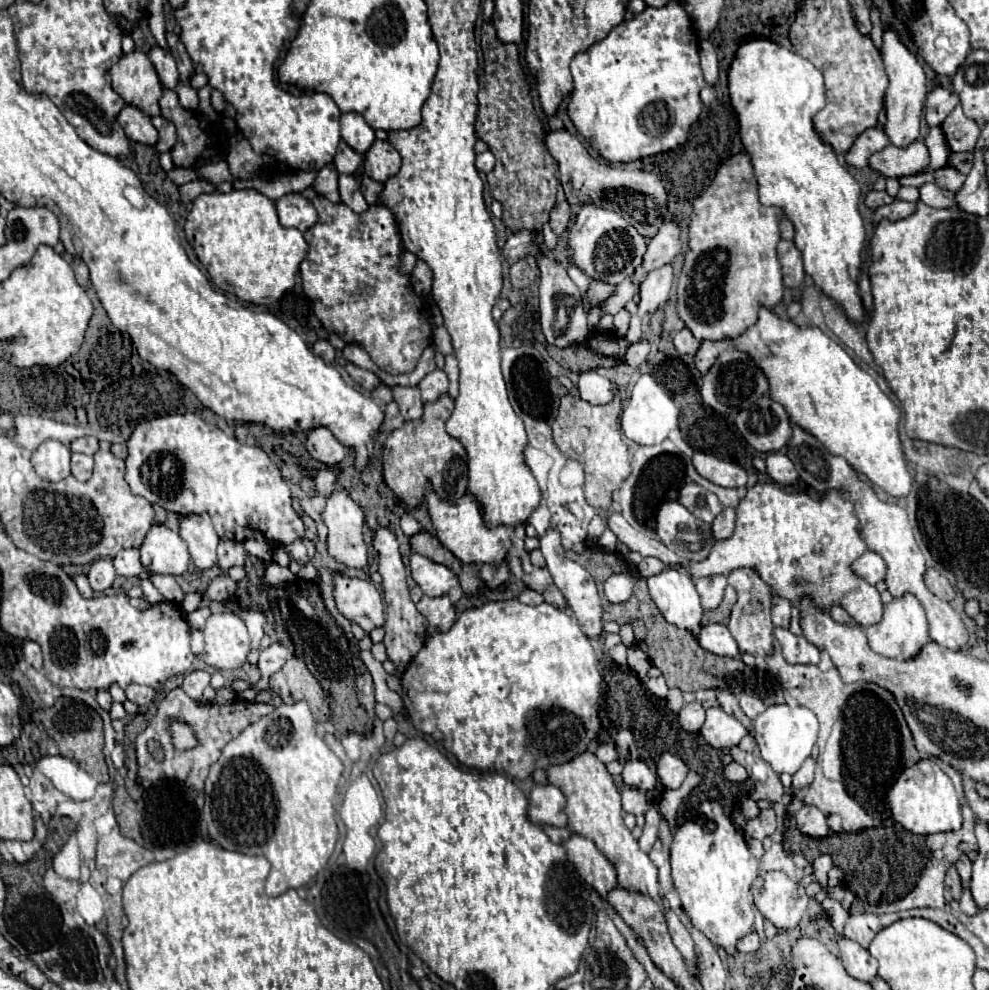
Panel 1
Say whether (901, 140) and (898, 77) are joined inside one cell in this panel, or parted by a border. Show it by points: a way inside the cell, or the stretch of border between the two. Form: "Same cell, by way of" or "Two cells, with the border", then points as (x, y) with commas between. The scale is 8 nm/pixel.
Same cell, by way of (899, 109)

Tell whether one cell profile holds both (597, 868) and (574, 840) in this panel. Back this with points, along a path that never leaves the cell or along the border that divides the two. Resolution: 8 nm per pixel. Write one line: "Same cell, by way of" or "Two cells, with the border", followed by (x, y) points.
Same cell, by way of (597, 861)

